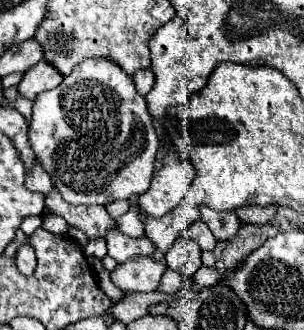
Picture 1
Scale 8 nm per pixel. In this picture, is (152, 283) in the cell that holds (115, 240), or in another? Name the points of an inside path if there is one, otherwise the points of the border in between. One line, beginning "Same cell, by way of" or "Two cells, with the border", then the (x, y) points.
Two cells, with the border (117, 264), (125, 263), (126, 261), (129, 261), (132, 257), (135, 256), (151, 256)

